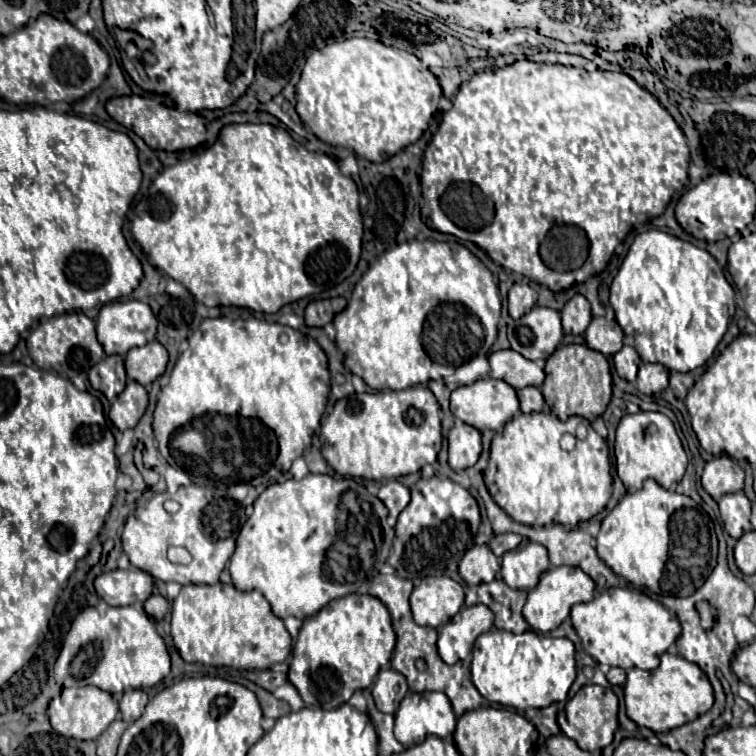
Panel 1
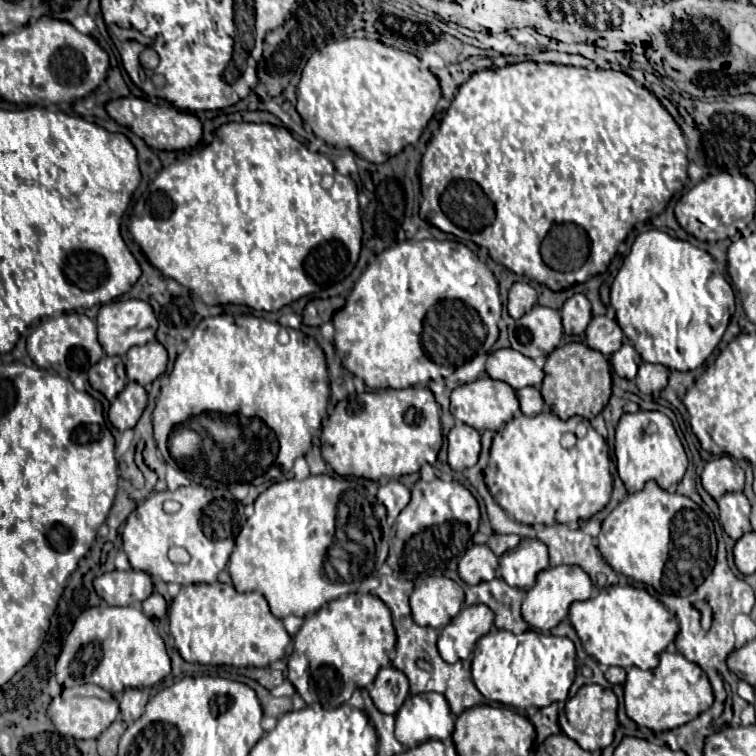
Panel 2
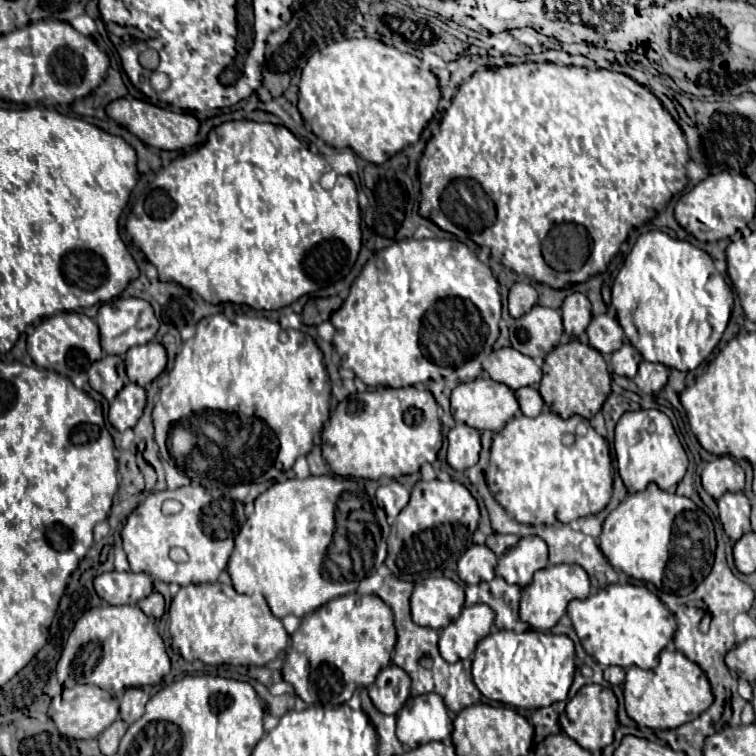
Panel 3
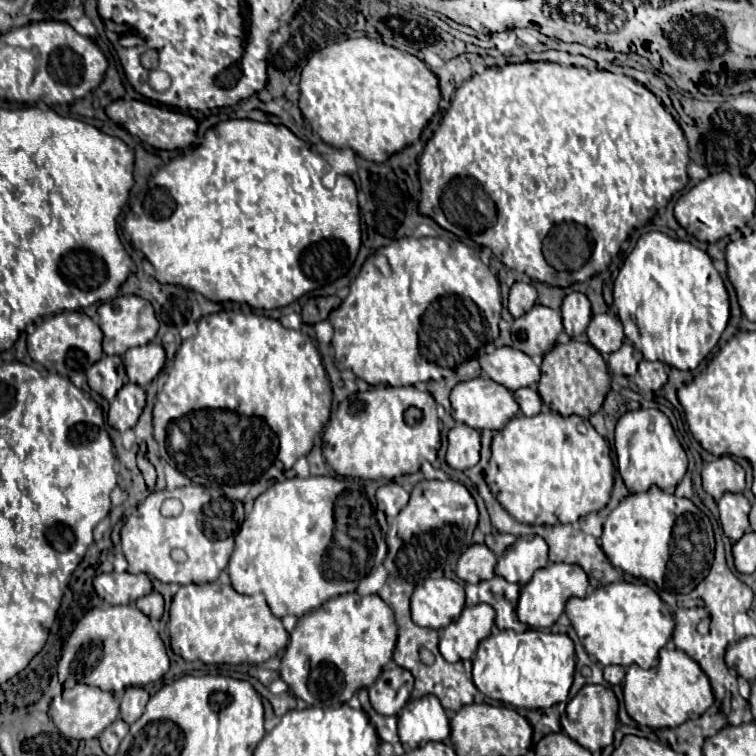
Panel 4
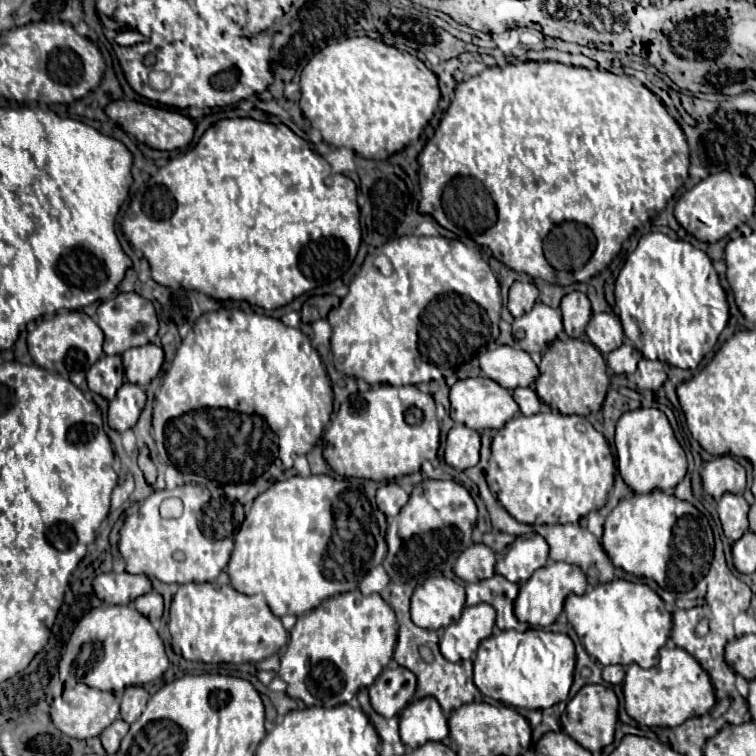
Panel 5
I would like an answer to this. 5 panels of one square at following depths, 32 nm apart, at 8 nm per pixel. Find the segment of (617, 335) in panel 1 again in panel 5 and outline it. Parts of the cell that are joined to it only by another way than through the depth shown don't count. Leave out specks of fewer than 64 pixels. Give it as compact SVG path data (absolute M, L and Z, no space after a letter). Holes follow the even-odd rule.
M610 312L592 314L592 320L588 322L586 334L588 334L590 342L602 354L608 354L624 344L624 332L622 332L620 318L616 314L610 314Z

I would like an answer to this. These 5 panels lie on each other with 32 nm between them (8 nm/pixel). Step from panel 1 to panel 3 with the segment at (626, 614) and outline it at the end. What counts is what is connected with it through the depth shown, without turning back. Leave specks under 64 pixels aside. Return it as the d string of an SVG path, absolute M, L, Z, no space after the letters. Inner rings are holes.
M608 584L584 600L570 600L568 616L584 650L604 666L656 668L660 650L676 630L674 614L646 586Z

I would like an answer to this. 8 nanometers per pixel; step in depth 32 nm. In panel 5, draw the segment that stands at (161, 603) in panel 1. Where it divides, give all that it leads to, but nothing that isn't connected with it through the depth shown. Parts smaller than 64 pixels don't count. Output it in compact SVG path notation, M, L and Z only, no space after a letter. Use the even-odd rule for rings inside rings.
M148 592L148 594L134 600L134 608L142 616L146 616L150 622L158 622L162 618L162 610L164 610L162 596L158 592Z

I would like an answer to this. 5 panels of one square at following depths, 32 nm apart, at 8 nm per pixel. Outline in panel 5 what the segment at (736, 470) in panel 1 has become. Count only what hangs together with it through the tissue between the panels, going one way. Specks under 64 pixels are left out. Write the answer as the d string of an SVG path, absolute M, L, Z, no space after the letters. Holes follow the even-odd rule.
M720 456L702 468L704 490L720 500L722 494L742 494L746 488L746 472L732 456Z

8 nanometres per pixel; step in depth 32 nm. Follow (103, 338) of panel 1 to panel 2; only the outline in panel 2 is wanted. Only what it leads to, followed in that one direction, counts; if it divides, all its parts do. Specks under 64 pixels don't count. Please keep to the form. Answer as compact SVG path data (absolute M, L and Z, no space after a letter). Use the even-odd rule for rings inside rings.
M136 298L114 300L104 304L96 316L96 324L98 324L98 340L108 356L124 356L132 346L140 346L154 340L158 330L158 320L152 312L152 306Z

